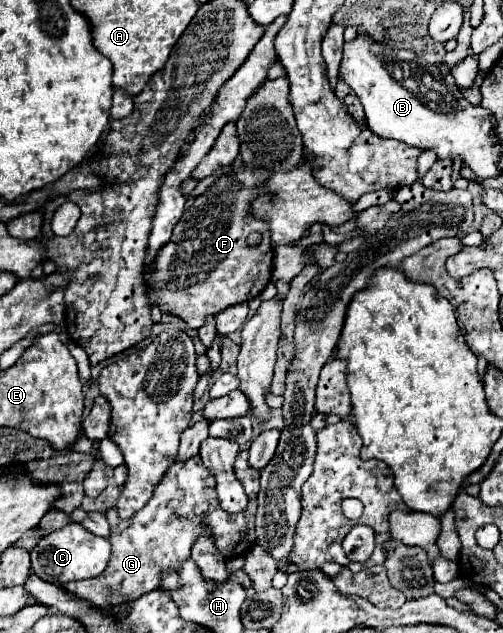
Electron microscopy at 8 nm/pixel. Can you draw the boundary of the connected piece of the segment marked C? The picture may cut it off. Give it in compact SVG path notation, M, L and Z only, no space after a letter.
M69 523L63 529L57 529L39 539L39 543L31 549L31 571L49 583L63 585L77 579L93 579L99 577L109 561L111 545L105 537L97 537L89 533L81 523Z

